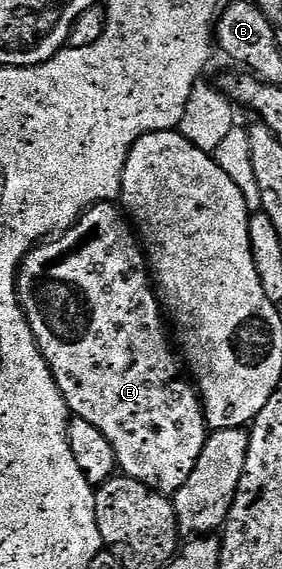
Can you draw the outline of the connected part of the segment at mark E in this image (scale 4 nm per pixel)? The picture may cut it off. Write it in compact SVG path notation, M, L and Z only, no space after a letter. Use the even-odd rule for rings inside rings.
M113 202L98 203L94 207L89 207L67 231L61 232L49 241L39 243L38 248L42 250L42 343L38 348L68 405L71 416L88 421L88 425L96 425L96 429L100 429L100 433L104 433L104 437L108 437L108 445L112 445L114 462L121 474L148 485L162 495L172 497L192 473L193 467L201 455L201 450L204 449L208 428L195 384L184 374L179 356L172 346L171 336L170 339L166 336L166 327L162 324L164 311L160 306L160 300L152 282L152 272L135 228L128 222L121 206L115 205Z

